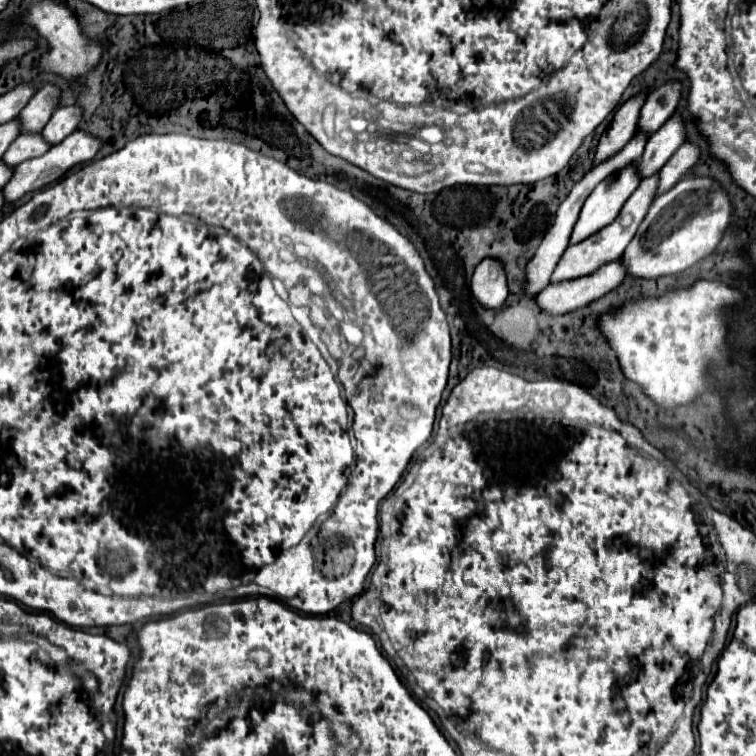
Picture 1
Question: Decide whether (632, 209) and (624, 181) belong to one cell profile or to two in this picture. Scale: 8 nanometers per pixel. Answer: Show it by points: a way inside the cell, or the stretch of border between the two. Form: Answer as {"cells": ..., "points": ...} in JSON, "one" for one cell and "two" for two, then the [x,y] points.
{"cells":"two","points":[[568,246],[579,245],[583,240],[590,238],[599,230],[611,224],[620,214],[623,204],[631,197],[631,194],[637,189],[642,179]]}

